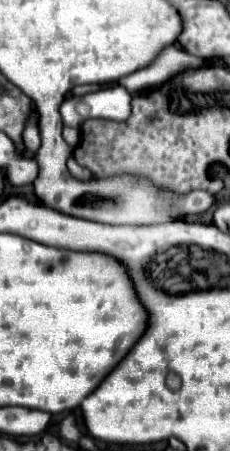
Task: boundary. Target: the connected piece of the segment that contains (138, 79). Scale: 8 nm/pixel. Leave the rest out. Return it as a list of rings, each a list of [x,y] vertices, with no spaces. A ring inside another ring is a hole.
[[[168,46],[150,66],[120,78],[118,84],[122,84],[130,94],[138,94],[150,88],[160,88],[162,84],[166,84],[166,80],[170,80],[170,76],[186,72],[186,68],[204,68],[204,66],[210,66],[210,60],[190,56],[188,52],[182,52],[178,46]]]

